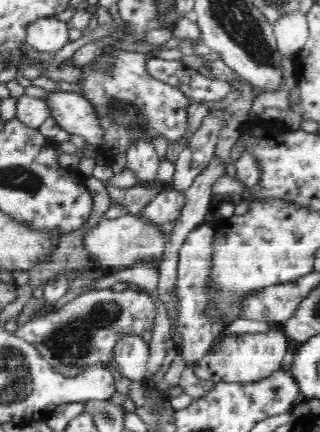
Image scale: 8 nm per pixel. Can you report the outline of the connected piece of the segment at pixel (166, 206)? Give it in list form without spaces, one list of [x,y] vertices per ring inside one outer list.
[[[162,190],[143,210],[140,212],[146,223],[154,223],[159,226],[165,222],[177,220],[185,206],[185,192],[176,190]]]

